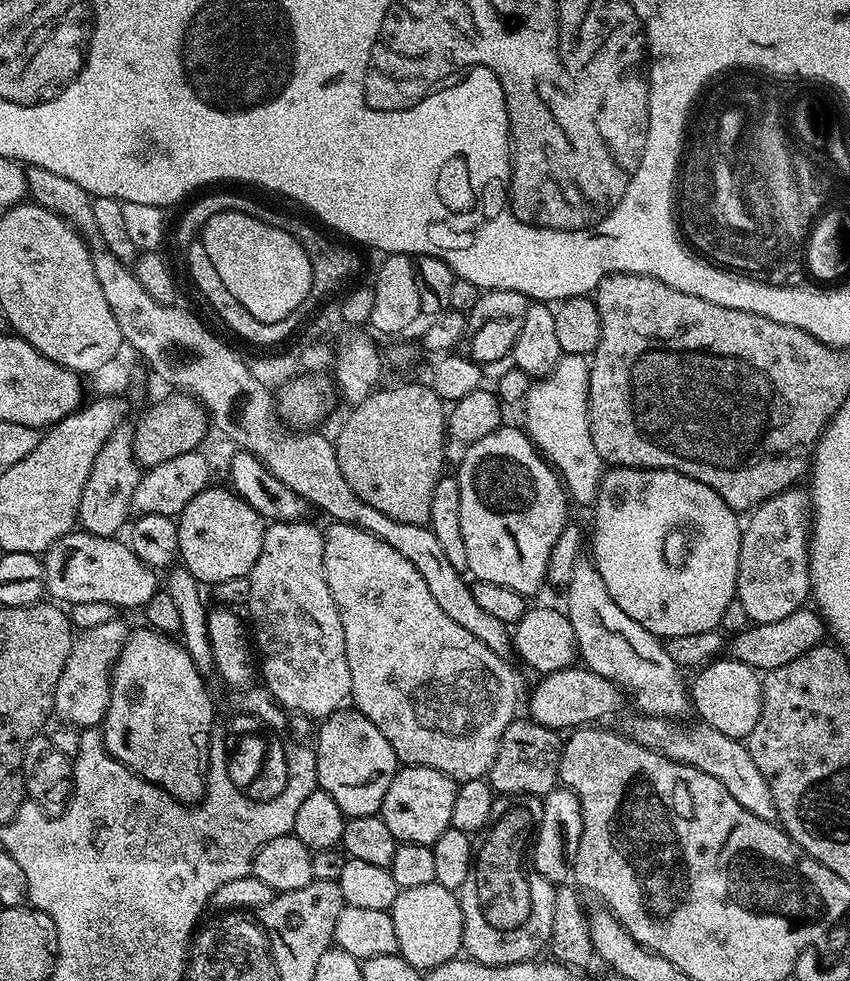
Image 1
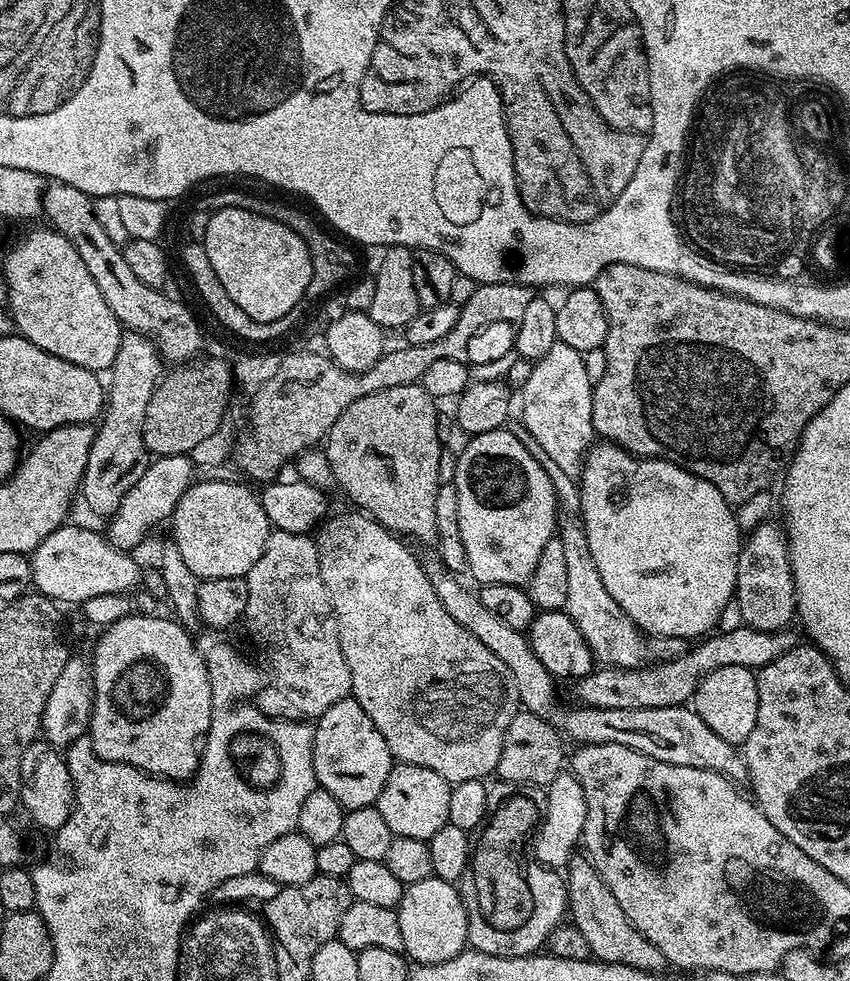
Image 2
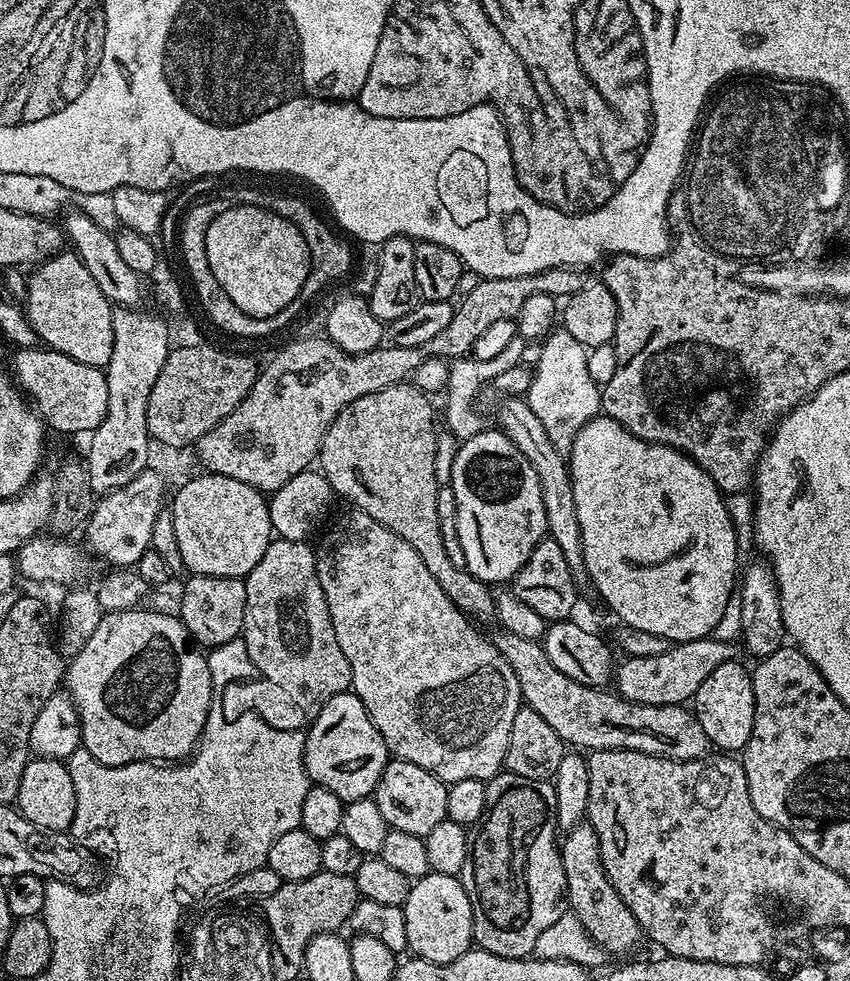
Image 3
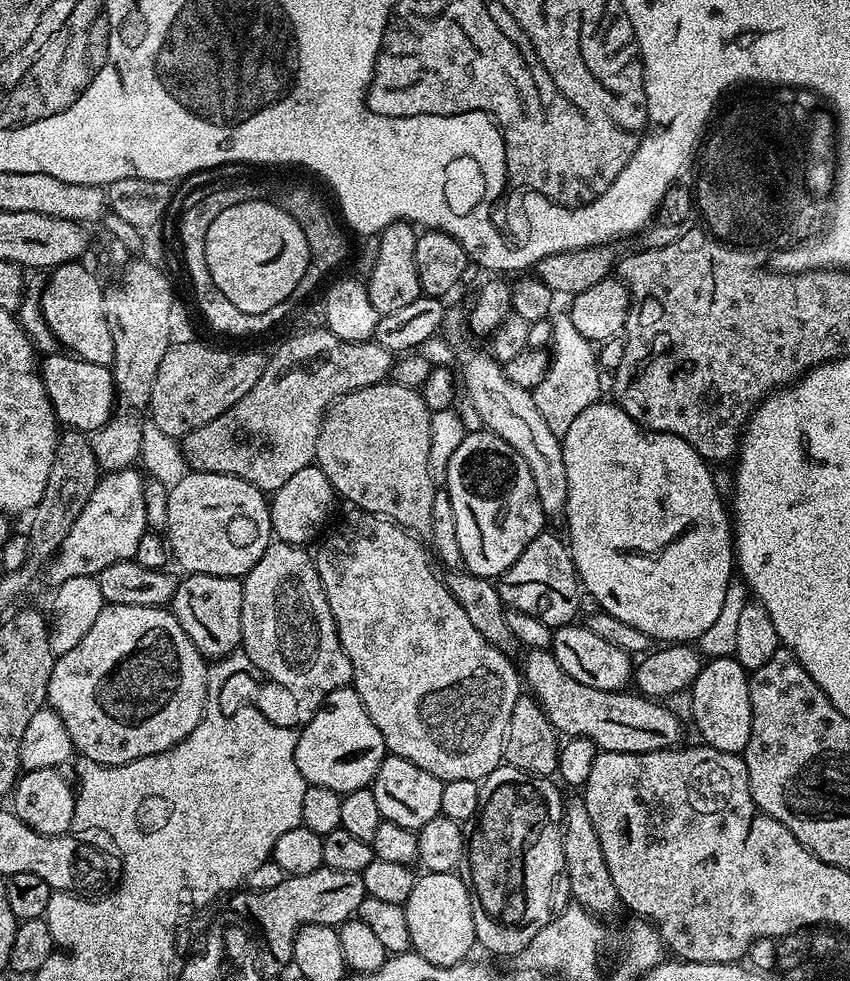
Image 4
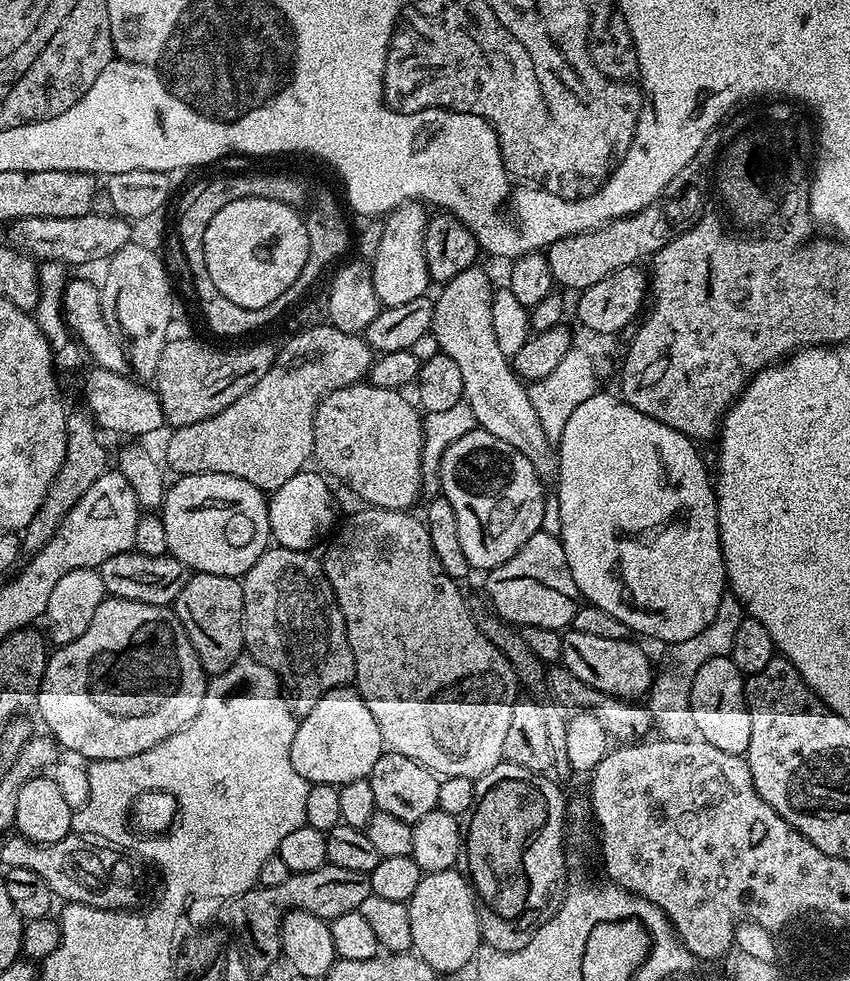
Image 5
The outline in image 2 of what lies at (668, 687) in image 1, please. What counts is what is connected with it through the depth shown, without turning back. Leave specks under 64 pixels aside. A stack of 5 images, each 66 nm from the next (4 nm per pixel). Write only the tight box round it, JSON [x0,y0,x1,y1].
[556,507,646,668]

